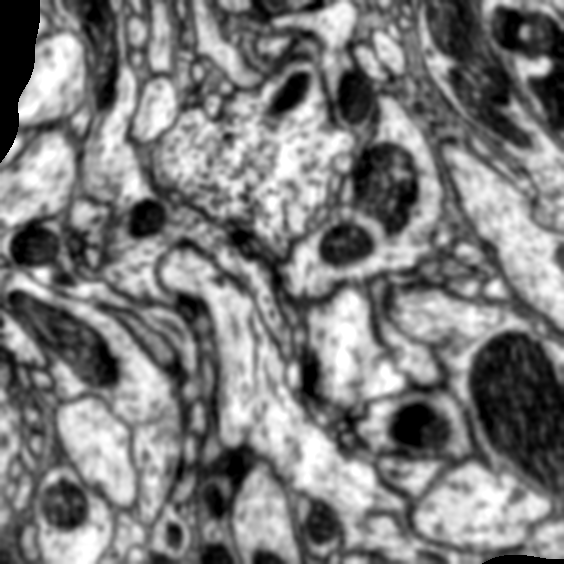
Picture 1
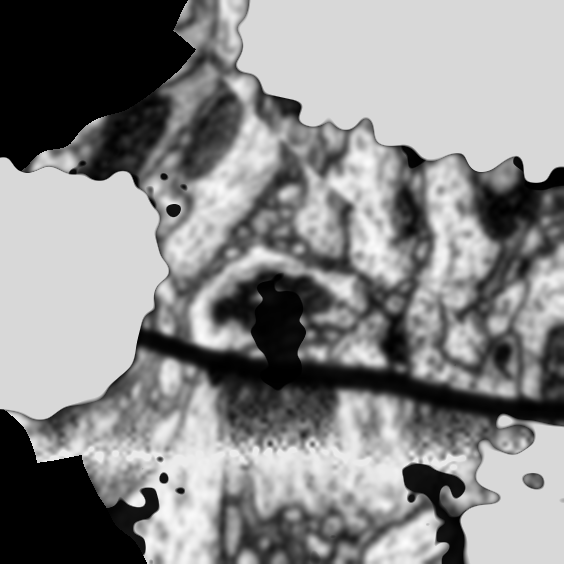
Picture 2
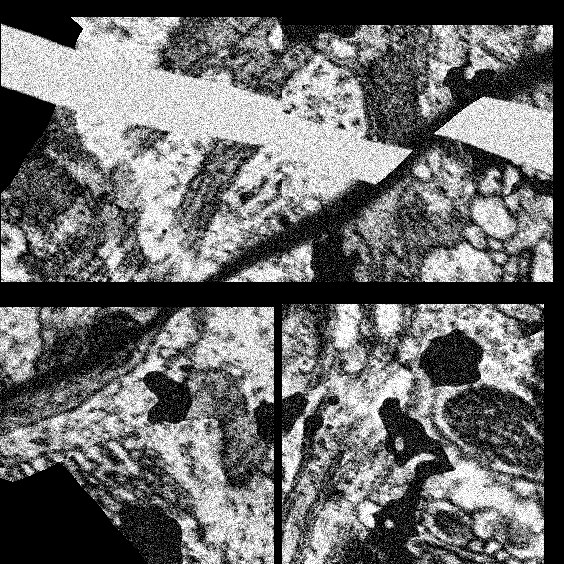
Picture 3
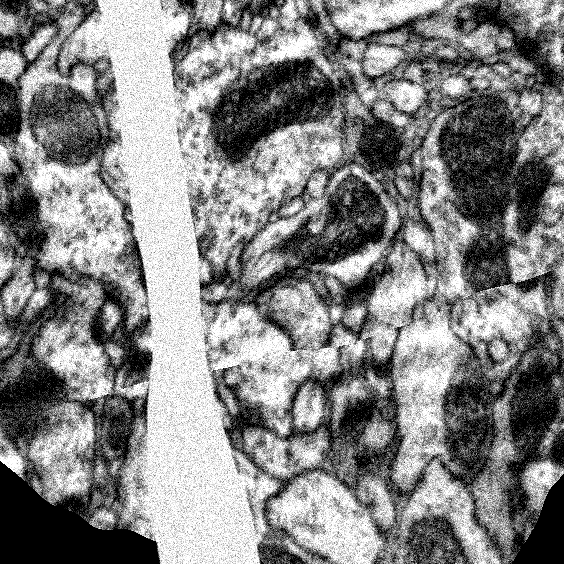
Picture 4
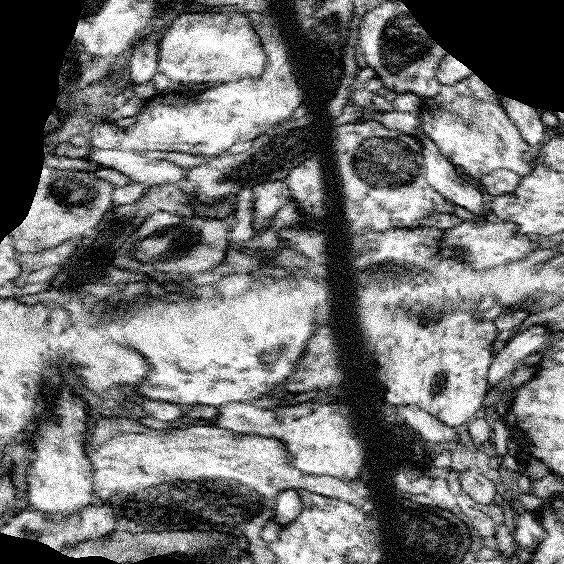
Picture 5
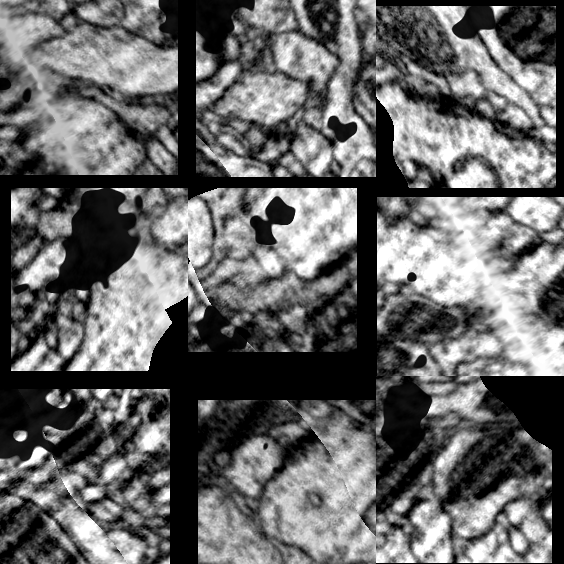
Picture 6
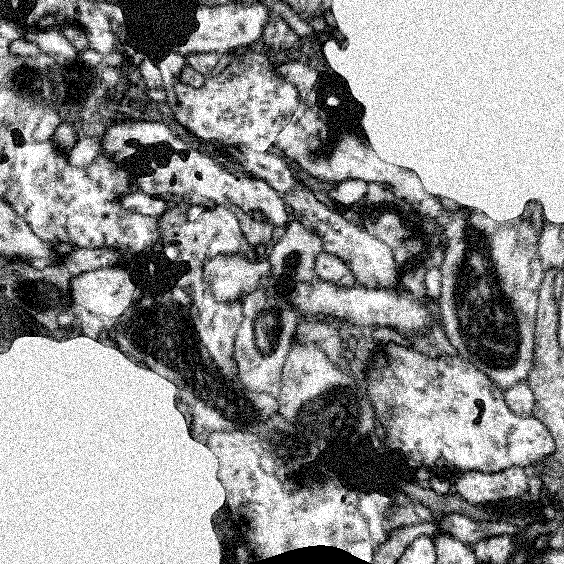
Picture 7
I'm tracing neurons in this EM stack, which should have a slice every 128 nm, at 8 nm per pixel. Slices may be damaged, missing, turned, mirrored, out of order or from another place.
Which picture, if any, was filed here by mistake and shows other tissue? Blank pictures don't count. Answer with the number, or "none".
3

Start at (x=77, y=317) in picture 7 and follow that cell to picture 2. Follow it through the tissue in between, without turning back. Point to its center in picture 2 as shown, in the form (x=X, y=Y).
(x=400, y=550)

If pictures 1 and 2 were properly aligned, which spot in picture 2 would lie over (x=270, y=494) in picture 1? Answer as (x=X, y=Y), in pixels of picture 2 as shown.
(x=490, y=177)

